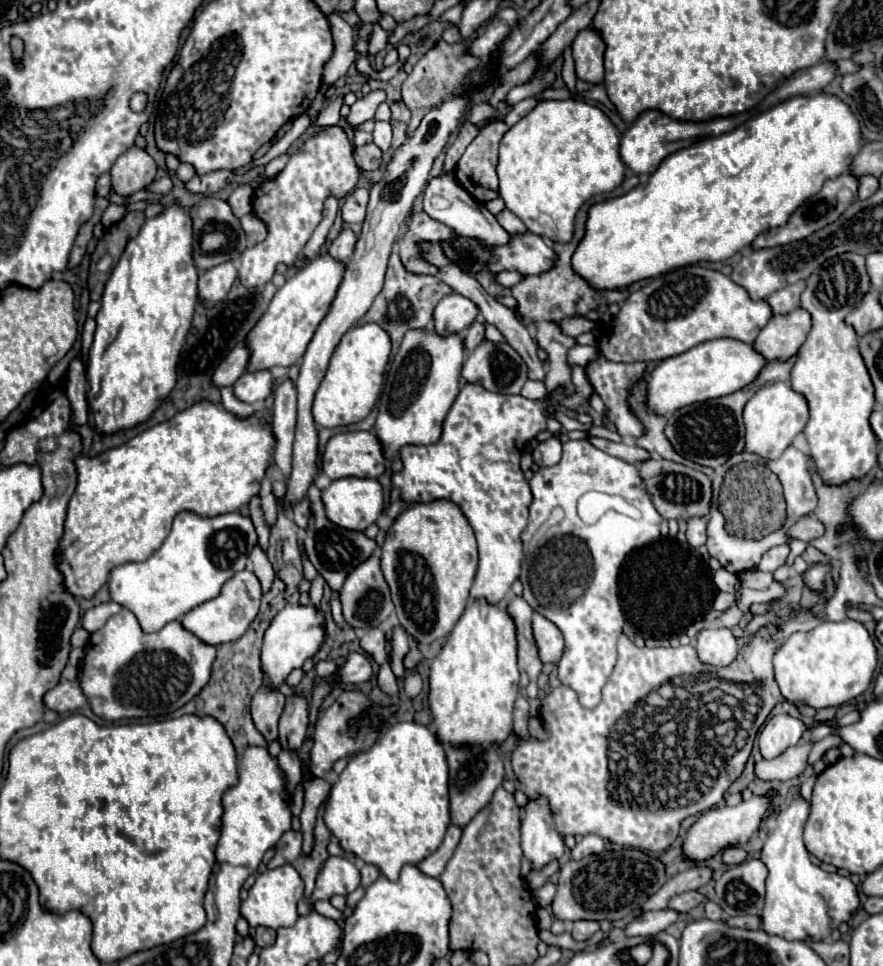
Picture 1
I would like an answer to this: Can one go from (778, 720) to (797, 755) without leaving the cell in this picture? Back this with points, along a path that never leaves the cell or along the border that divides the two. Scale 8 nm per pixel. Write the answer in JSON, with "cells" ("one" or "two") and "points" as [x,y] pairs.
{"cells":"two","points":[[764,758],[768,760],[774,759],[781,755],[781,753],[784,753],[789,747],[797,745],[809,727]]}

